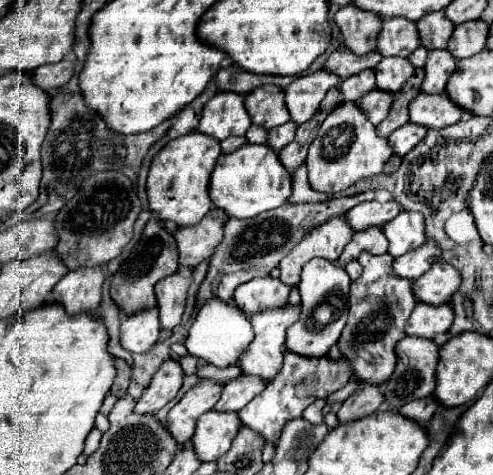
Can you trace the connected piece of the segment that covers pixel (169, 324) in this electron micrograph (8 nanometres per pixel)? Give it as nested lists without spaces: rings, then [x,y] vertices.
[[[176,271],[174,275],[164,277],[156,285],[156,299],[158,299],[158,309],[160,309],[160,323],[164,329],[174,329],[184,313],[186,305],[186,295],[190,289],[192,273],[184,275]]]

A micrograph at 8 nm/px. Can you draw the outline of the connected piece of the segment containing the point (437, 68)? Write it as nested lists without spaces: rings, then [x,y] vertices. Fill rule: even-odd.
[[[436,49],[428,53],[428,61],[424,65],[426,77],[422,81],[422,91],[424,93],[444,93],[448,77],[452,71],[456,71],[456,57],[450,55],[446,49]]]

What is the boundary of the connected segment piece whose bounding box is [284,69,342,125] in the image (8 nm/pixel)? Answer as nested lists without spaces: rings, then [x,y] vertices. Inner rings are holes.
[[[316,71],[306,77],[298,77],[292,81],[284,91],[286,91],[286,107],[292,115],[294,123],[304,123],[308,121],[316,111],[328,89],[338,87],[342,79],[330,71]]]

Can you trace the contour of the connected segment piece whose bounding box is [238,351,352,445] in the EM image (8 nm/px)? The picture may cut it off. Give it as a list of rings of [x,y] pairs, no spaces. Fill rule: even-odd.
[[[286,351],[284,365],[278,371],[278,375],[268,383],[266,391],[262,391],[258,397],[254,397],[238,415],[246,427],[254,429],[266,441],[276,445],[280,439],[280,433],[288,421],[302,417],[302,411],[314,399],[332,395],[334,391],[342,389],[350,379],[352,379],[352,365],[344,357],[338,361],[332,361],[326,355],[324,357],[304,357],[304,355],[296,355],[292,351]]]

